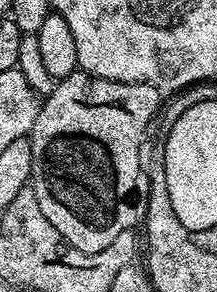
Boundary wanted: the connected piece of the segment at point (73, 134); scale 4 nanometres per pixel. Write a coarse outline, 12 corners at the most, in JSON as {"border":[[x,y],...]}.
{"border":[[77,68],[30,135],[38,208],[78,252],[141,225],[162,91]]}

